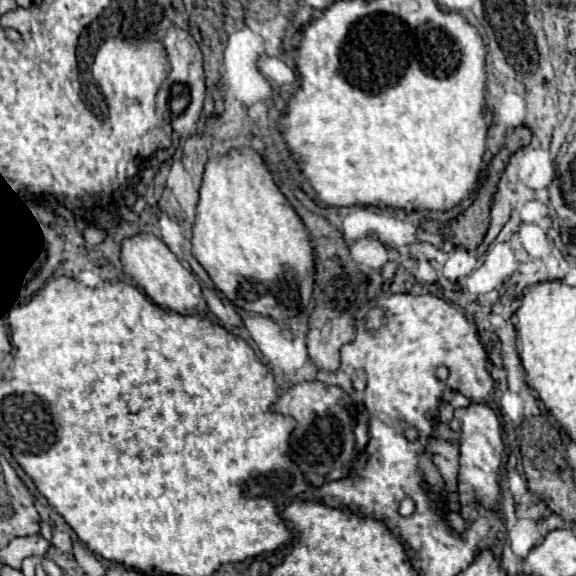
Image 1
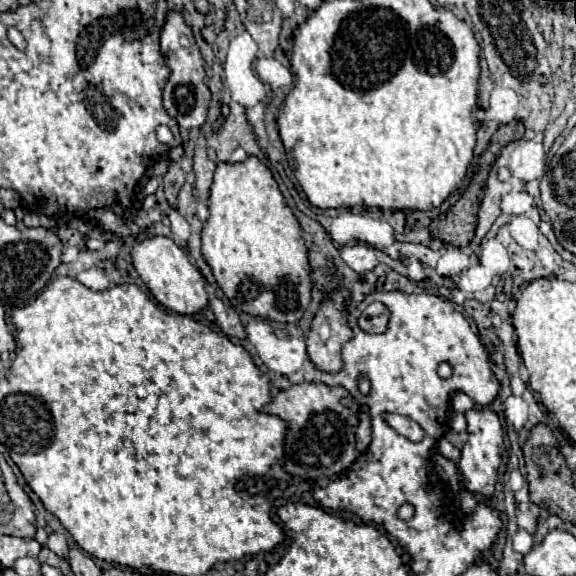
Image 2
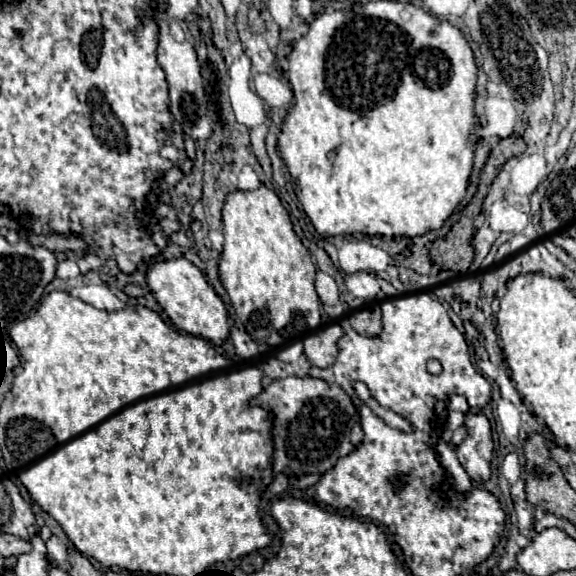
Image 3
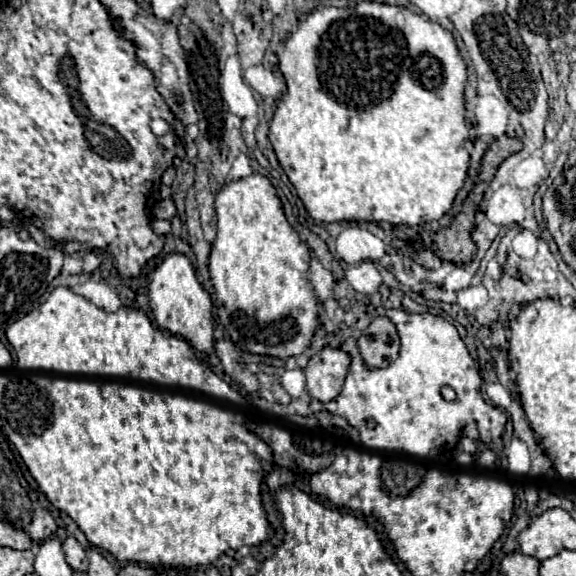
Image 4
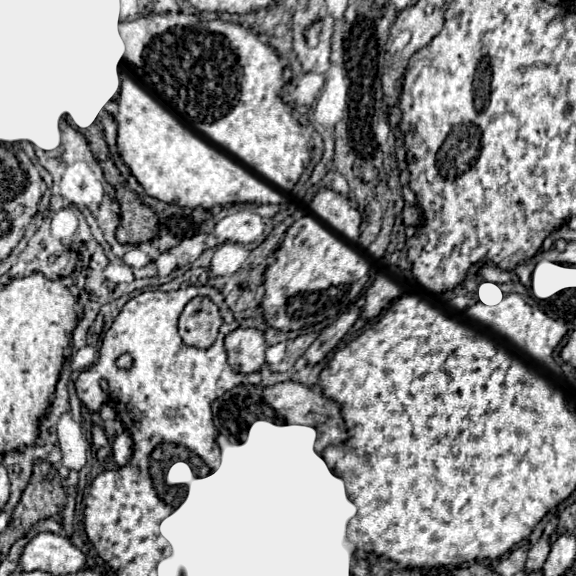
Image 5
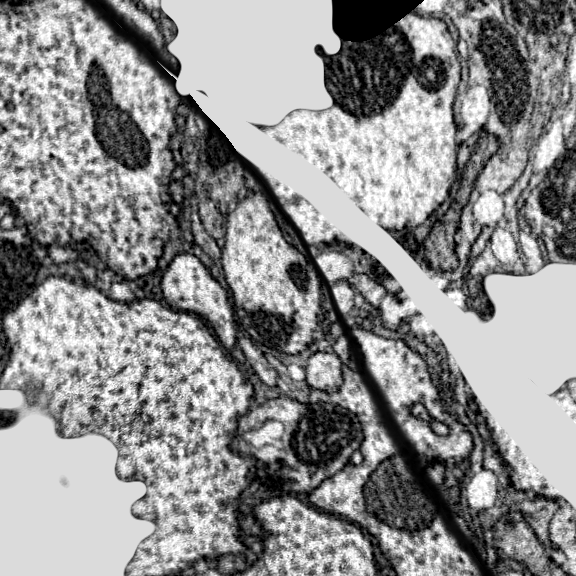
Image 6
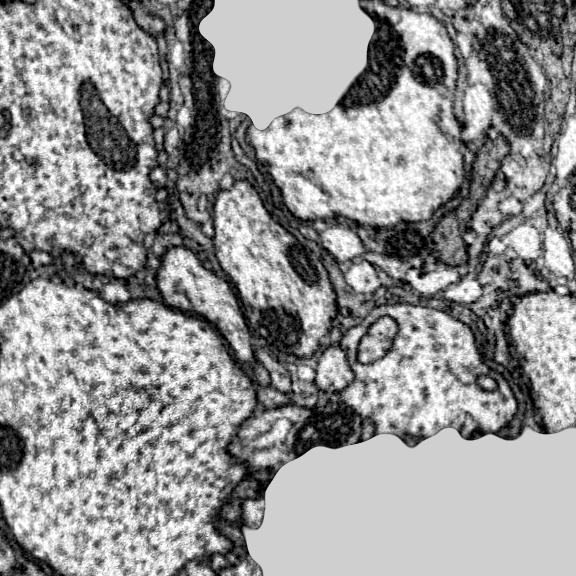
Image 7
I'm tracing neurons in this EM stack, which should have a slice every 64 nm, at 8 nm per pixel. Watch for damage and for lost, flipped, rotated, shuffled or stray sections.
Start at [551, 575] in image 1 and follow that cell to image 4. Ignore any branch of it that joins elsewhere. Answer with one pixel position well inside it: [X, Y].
[554, 530]

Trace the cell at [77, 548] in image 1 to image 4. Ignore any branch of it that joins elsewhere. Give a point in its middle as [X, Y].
[101, 575]

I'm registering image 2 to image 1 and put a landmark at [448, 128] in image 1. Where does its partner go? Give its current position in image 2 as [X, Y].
[439, 124]

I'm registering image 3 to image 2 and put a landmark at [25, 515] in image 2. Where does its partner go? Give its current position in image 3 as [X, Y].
[22, 511]

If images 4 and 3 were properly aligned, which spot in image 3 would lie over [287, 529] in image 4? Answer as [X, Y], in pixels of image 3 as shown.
[278, 539]

